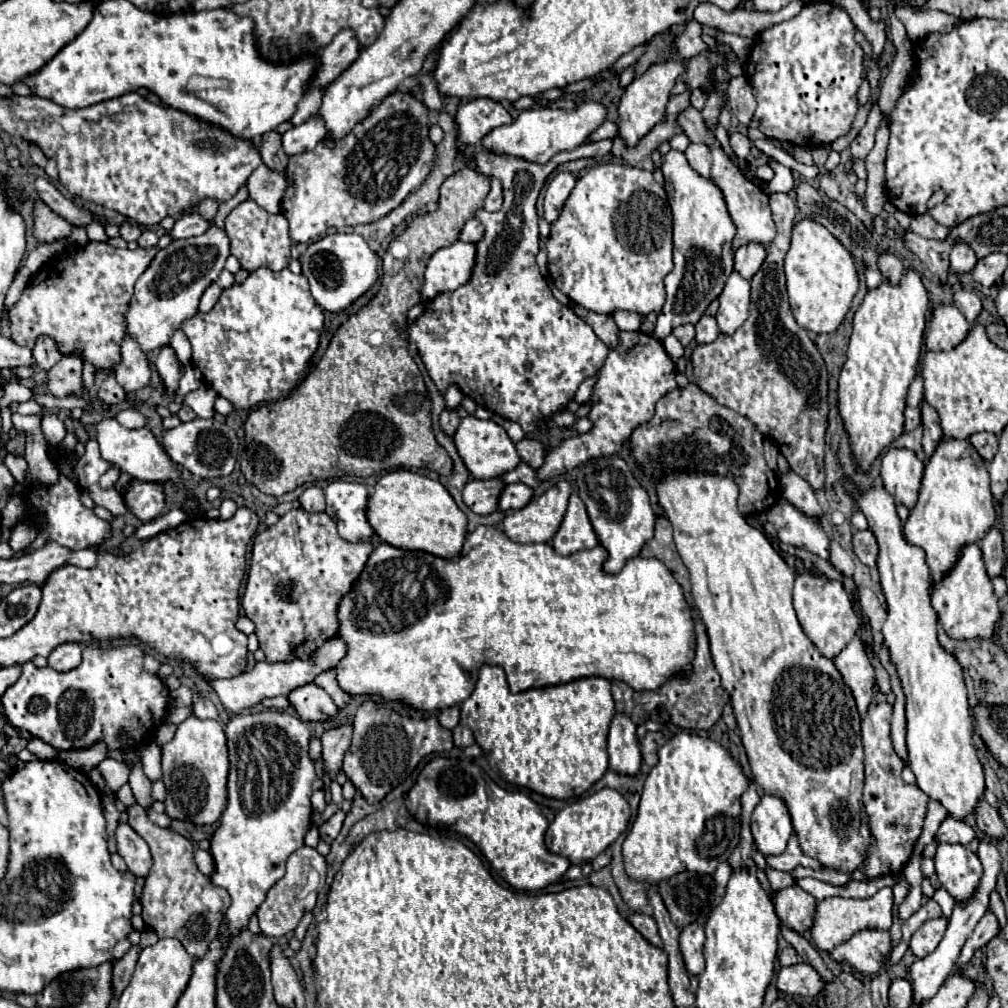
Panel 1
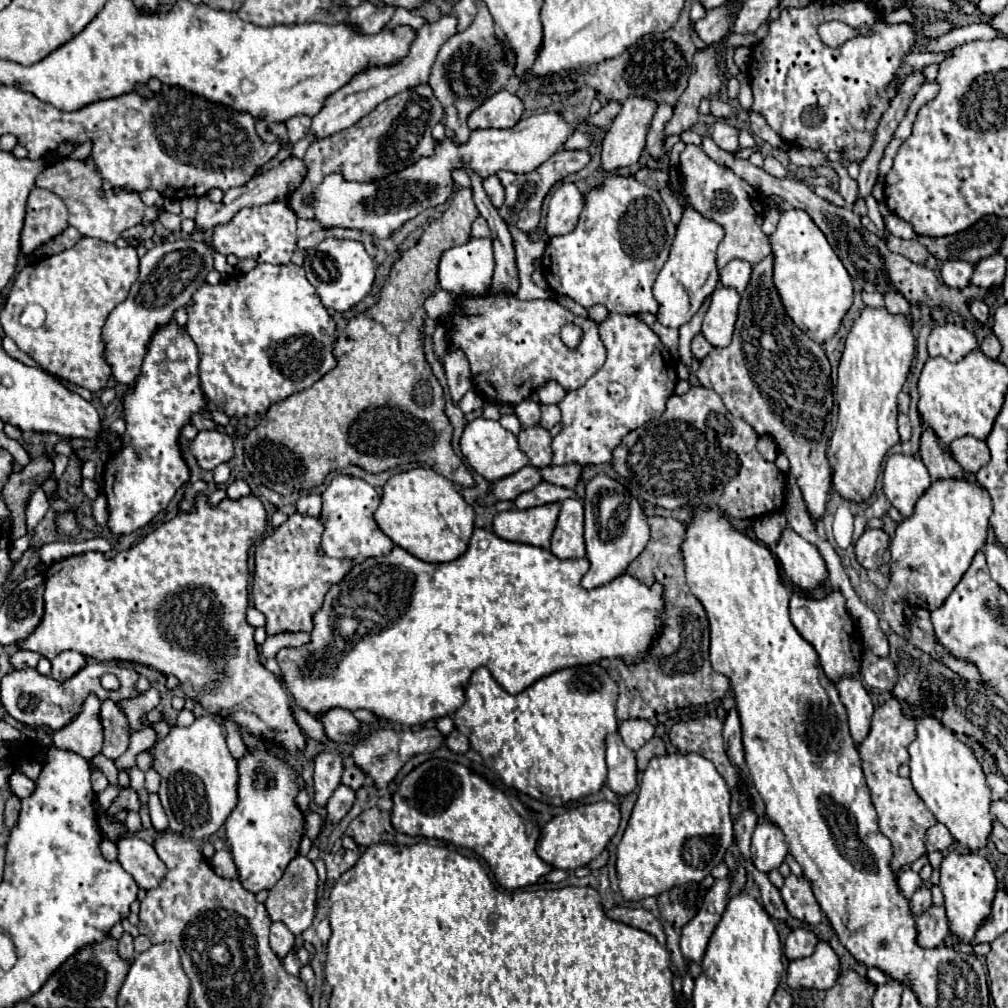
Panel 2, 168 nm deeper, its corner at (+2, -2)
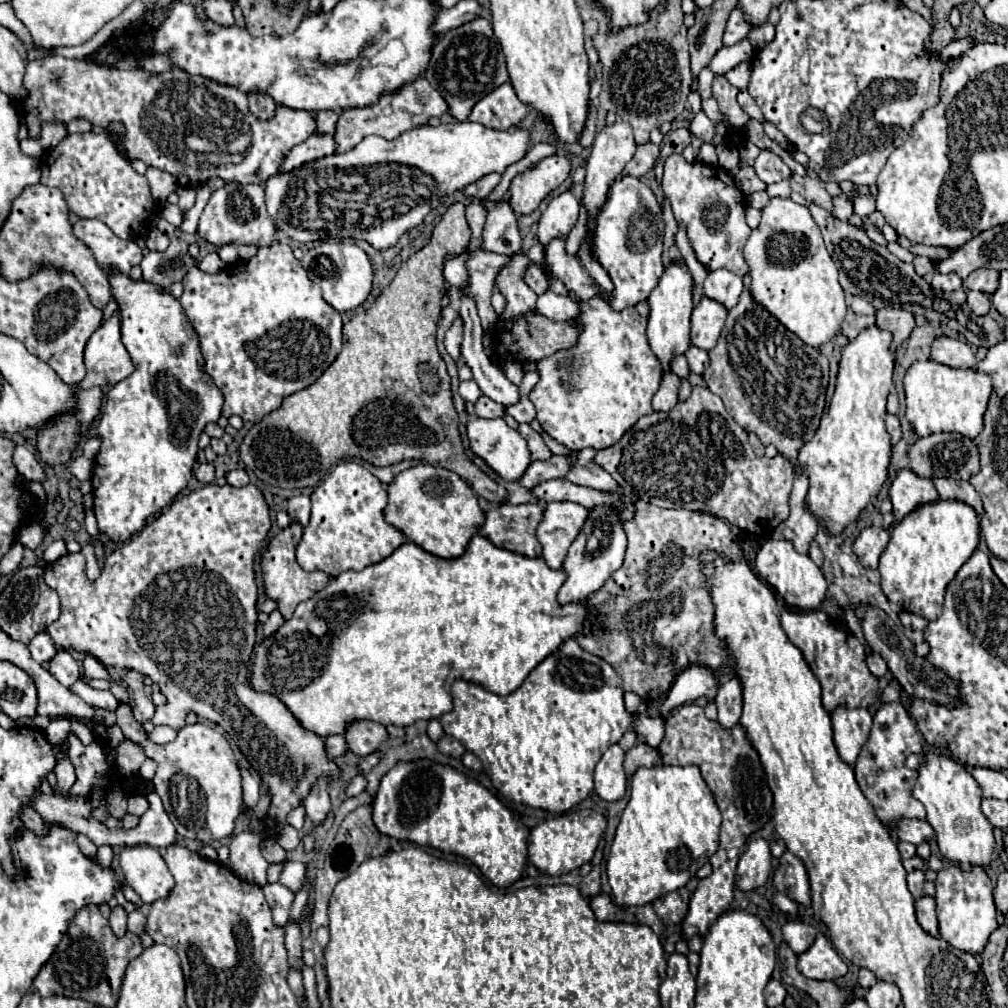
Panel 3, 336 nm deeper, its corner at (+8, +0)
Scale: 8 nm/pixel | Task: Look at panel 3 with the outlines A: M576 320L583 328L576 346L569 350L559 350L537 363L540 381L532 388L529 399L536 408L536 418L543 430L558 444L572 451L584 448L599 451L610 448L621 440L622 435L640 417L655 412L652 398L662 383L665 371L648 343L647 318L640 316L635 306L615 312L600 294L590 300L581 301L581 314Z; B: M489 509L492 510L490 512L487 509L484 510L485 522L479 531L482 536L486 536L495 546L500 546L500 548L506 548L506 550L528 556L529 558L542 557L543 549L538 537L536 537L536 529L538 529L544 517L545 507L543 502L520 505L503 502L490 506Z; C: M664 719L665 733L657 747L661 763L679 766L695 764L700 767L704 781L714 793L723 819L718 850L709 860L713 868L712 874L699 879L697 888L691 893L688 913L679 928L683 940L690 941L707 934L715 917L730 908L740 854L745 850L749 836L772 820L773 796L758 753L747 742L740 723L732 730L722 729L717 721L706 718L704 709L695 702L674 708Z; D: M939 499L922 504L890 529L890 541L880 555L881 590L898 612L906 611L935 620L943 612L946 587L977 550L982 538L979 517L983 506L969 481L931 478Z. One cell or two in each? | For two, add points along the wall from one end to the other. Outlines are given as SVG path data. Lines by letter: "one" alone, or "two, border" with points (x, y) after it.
A: one
B: one
C: one
D: two, border (939, 499), (961, 499), (979, 515)

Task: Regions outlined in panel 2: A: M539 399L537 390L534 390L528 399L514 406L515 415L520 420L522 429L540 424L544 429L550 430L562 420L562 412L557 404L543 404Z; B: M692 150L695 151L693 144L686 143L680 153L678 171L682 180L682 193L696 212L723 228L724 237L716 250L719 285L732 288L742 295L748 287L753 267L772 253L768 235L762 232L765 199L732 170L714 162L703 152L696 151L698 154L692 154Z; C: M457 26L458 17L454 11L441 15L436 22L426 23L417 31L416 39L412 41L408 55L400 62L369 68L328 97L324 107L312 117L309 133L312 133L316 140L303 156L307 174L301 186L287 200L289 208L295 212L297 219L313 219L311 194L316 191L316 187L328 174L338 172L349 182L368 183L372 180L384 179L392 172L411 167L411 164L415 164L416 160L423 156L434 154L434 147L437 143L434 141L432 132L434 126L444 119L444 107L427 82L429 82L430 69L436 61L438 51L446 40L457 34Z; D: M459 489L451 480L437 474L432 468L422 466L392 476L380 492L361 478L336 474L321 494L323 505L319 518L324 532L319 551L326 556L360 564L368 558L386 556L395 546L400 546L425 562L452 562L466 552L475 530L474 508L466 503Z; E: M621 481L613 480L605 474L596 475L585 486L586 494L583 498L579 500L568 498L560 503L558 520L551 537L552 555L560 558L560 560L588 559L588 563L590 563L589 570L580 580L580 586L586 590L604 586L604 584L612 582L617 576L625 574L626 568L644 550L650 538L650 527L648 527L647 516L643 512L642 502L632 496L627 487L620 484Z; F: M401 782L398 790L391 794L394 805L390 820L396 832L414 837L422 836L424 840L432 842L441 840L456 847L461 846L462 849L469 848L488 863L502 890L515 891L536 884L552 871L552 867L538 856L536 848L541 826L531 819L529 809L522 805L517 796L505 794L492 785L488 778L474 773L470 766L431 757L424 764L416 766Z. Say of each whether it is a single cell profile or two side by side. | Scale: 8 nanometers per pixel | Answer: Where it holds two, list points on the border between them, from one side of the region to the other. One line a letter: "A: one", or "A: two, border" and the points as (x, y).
A: two, border (528, 399), (534, 401), (539, 407), (539, 423)
B: two, border (752, 267), (744, 259), (736, 258), (731, 259), (719, 269)
C: two, border (426, 84), (419, 83), (396, 92), (380, 101), (366, 115), (348, 127), (316, 140)
D: two, border (380, 492), (380, 500), (373, 515), (379, 529), (395, 545)
E: two, border (581, 499), (584, 513), (583, 542), (585, 557)
F: one

